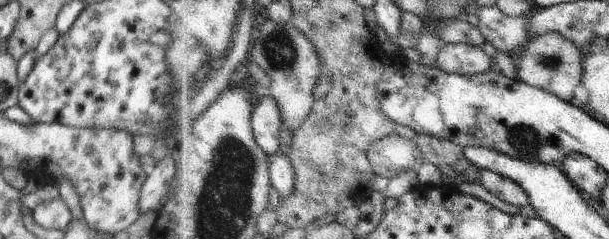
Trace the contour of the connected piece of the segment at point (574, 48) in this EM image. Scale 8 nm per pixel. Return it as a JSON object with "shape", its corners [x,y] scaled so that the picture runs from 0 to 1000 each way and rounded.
{"shape":[[[898,138],[878,155],[865,205],[847,243],[849,301],[856,339],[905,377],[933,427],[944,414],[947,364],[962,318],[962,222],[943,176],[934,172],[923,138]]]}

